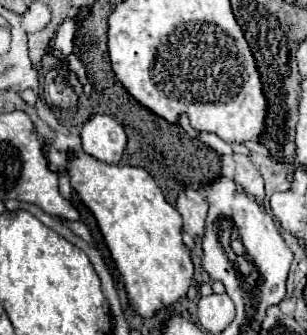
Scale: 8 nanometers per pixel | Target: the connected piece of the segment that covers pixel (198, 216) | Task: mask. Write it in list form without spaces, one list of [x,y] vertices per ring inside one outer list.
[[[185,187],[177,199],[175,209],[179,211],[183,219],[183,229],[189,235],[203,235],[205,229],[205,217],[207,217],[207,201],[205,195],[193,187]]]

